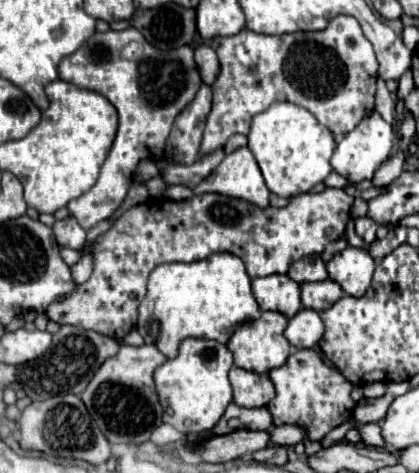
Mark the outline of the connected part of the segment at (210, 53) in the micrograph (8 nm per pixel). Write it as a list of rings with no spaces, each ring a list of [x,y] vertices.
[[[200,45],[194,49],[194,55],[196,55],[196,65],[198,65],[198,71],[200,71],[200,77],[206,85],[212,85],[216,81],[216,75],[218,75],[218,57],[216,57],[216,51],[210,47],[210,45]]]

